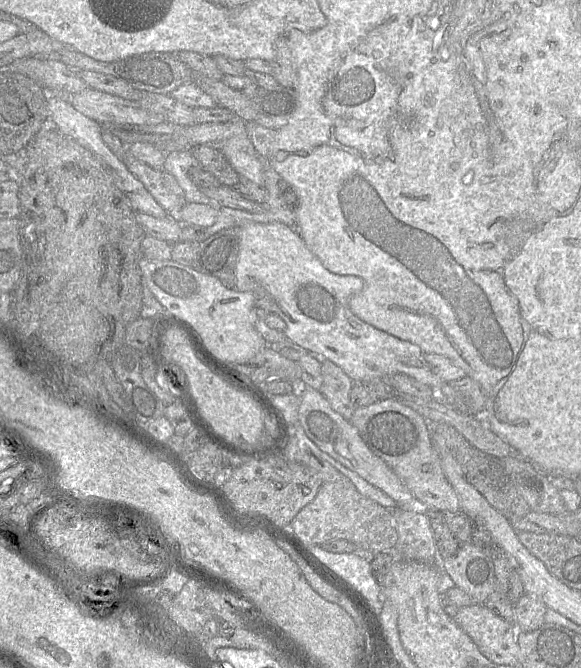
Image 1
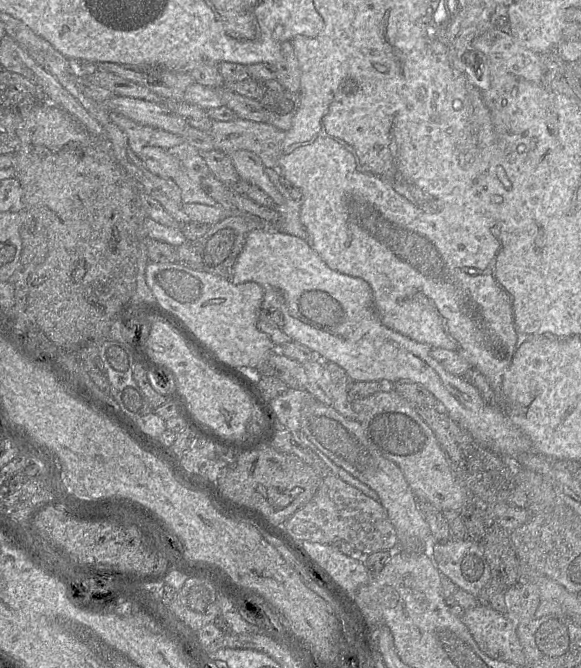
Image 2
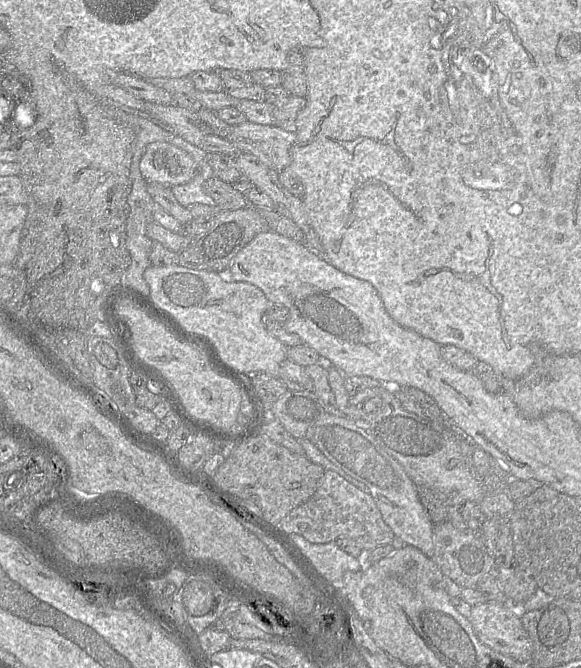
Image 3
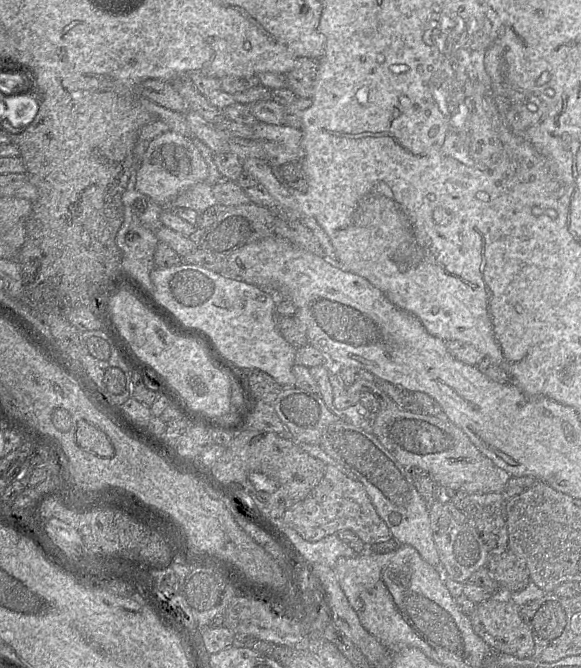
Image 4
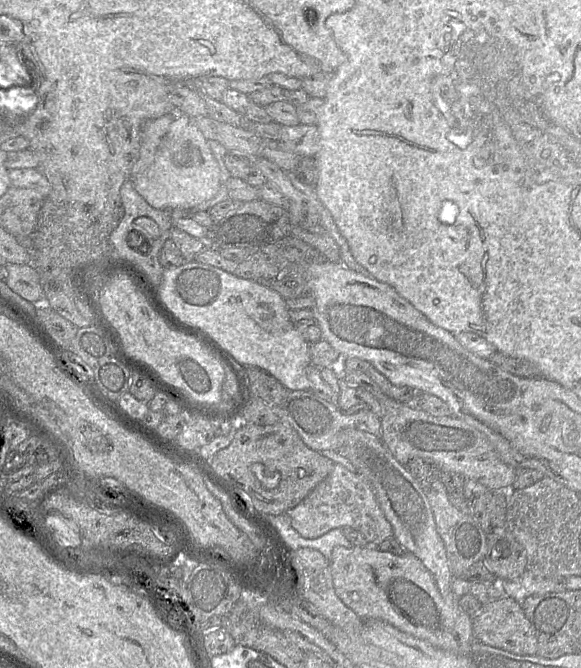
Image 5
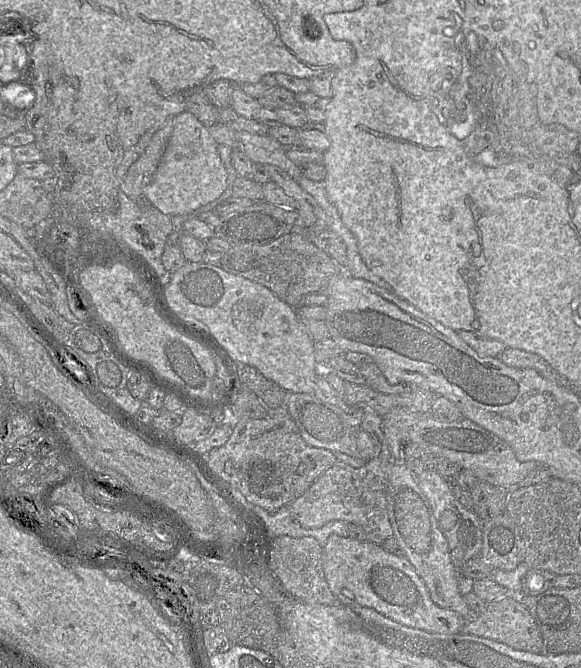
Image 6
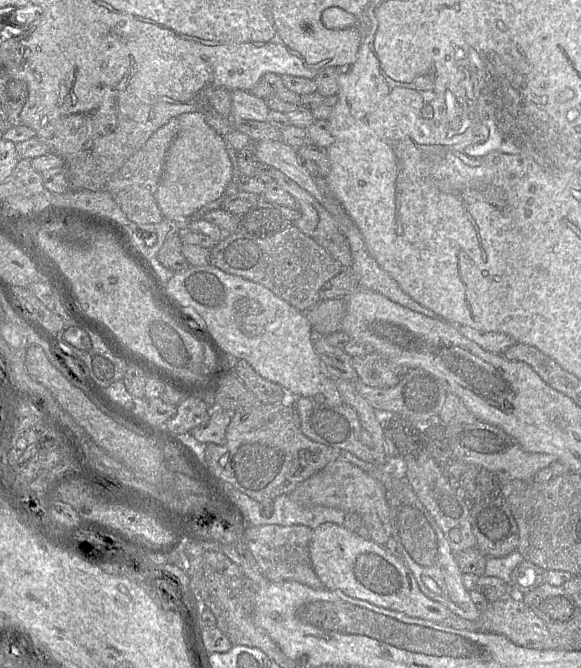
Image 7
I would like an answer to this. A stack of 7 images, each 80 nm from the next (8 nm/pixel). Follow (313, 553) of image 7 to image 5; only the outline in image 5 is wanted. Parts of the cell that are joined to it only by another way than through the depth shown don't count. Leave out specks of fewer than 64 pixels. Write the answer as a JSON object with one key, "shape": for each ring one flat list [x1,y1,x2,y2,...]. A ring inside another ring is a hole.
{"shape":[[336,546,328,559,334,590,339,599,362,620,383,620,399,630,446,650,468,650,476,640,472,618,459,605,458,599,444,598,431,573,412,553,395,555,380,551,376,546]]}

